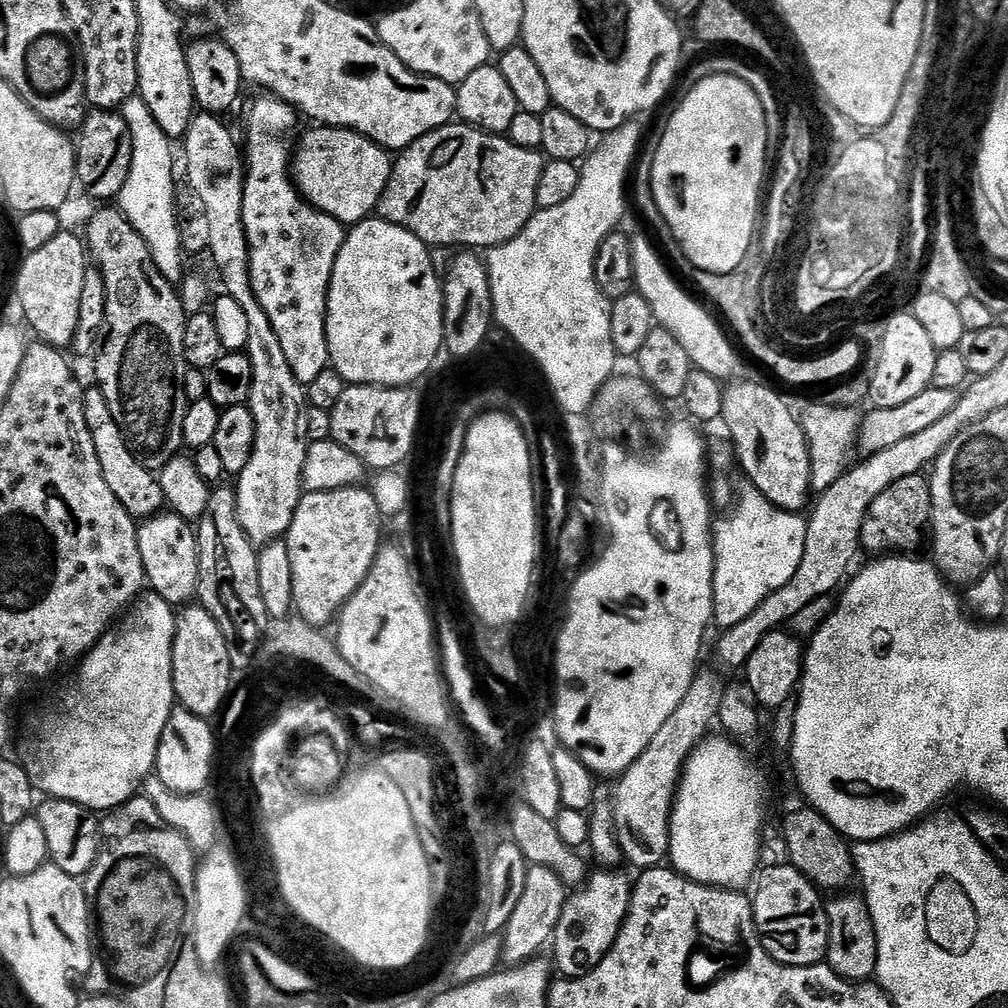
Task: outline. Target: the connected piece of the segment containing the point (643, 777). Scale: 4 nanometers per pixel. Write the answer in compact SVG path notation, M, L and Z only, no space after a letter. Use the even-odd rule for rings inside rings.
M701 671L690 682L682 706L666 718L666 723L654 742L638 754L638 758L615 781L614 803L616 814L616 840L623 852L623 859L632 863L636 870L659 868L668 860L670 842L670 818L672 804L676 801L676 787L680 784L680 775L684 772L690 754L709 735L708 732L717 723L726 680L716 672Z

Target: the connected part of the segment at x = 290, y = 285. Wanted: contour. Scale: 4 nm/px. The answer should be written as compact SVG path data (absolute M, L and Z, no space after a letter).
M260 94L244 116L244 128L248 131L248 148L246 144L242 226L246 230L246 242L250 250L250 282L258 298L258 306L266 310L266 318L270 318L270 326L274 326L274 334L278 334L278 343L286 354L286 362L290 364L294 378L298 378L298 382L306 386L314 382L314 377L322 374L322 370L330 367L326 342L328 287L334 274L338 250L342 250L346 228L334 218L330 218L330 214L309 204L290 179L290 161L293 153L290 141L293 139L292 131L296 128L296 116L298 117L297 109L271 94Z

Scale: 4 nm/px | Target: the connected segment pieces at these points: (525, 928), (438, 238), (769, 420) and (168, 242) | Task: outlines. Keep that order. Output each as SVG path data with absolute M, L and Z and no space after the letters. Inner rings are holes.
M533 864L526 874L526 886L522 898L510 915L510 920L502 933L502 960L505 965L515 966L528 960L535 960L540 952L549 947L552 935L556 933L558 918L562 918L564 904L570 892L560 881L560 876L552 868Z
M453 122L418 138L395 157L390 180L386 182L386 190L380 199L378 216L394 226L402 226L402 230L410 230L410 234L432 248L497 248L513 240L537 211L538 178L542 178L545 163L545 157L537 149L514 146L507 135Z
M758 382L731 383L724 391L722 424L725 424L730 438L733 453L738 466L744 470L747 481L756 489L761 490L763 496L774 502L780 509L788 512L800 512L812 492L812 463L810 462L808 439L804 427L796 417L787 402L774 390Z
M129 102L122 109L132 139L132 161L126 186L122 186L118 197L118 207L130 226L142 234L146 246L150 246L158 270L162 270L167 280L180 282L186 275L186 269L184 252L180 249L180 220L176 217L176 176L172 172L148 172L148 164L164 164L171 158L174 144L162 126L158 126L154 114L149 112L150 106L143 102Z

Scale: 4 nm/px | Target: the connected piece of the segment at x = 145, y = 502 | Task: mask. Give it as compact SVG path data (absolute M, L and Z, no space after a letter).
M99 386L89 387L85 391L84 413L86 426L90 426L94 438L94 454L98 454L98 466L102 466L102 478L106 478L106 486L110 486L114 498L122 502L122 506L137 522L143 522L149 516L161 515L166 505L157 473L142 466L142 462L134 458L130 446L126 446L126 438L118 422L114 422L114 414L110 414L110 402L106 402L106 394L102 394Z

